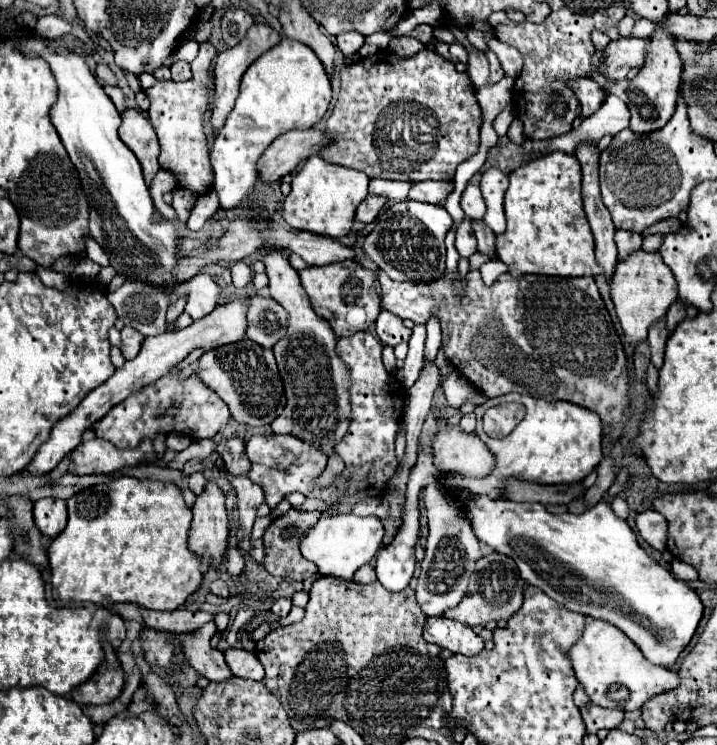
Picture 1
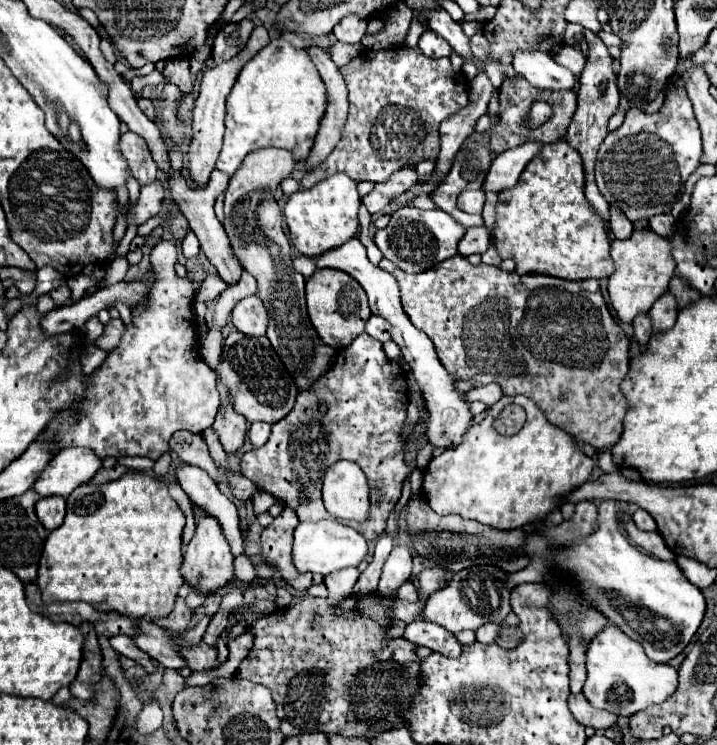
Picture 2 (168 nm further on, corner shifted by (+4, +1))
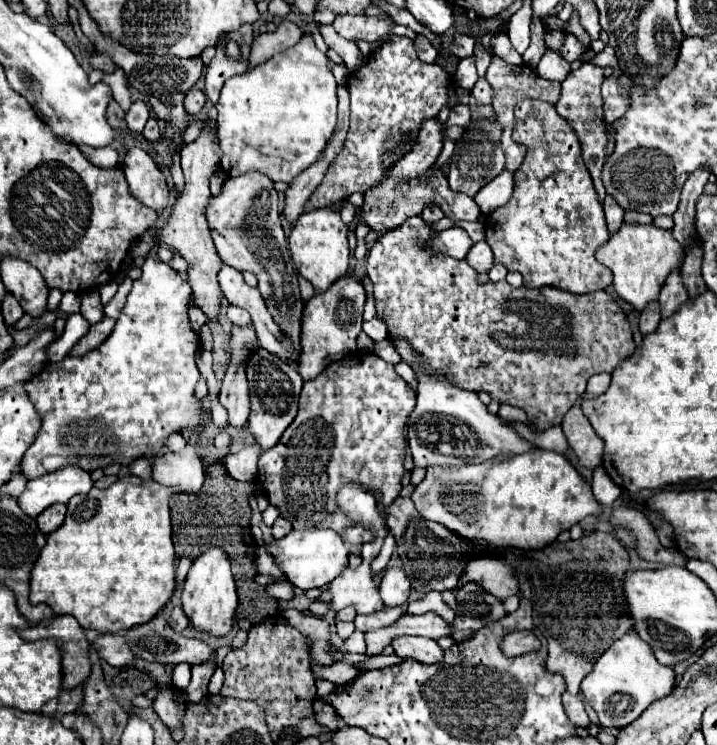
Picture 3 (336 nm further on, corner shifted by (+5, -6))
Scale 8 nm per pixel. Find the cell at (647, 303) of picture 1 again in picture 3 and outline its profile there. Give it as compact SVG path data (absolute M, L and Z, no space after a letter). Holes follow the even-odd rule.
M624 221L622 227L614 235L610 235L610 239L596 251L596 259L614 273L616 293L634 309L642 311L650 301L658 299L668 273L672 271L672 267L678 267L682 263L684 251L670 231L658 229L656 225Z

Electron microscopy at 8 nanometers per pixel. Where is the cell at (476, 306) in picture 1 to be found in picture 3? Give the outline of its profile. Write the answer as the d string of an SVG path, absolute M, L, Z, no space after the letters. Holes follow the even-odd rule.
M412 217L400 229L382 235L368 253L368 277L374 283L376 313L386 323L390 335L410 343L428 373L444 371L438 375L458 389L486 391L500 403L516 405L534 419L540 431L546 431L560 425L564 413L582 399L592 375L612 373L622 359L634 353L636 343L630 323L606 291L572 295L556 287L516 289L508 281L478 285L476 271L466 261L456 261L444 253L426 249L432 235L434 231L424 219ZM616 313L620 319L618 335Z

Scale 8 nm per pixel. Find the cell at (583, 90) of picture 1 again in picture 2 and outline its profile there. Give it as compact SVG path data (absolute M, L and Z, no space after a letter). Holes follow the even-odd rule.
M517 52L513 68L525 76L539 90L569 90L575 88L575 74L557 64L551 54L545 52Z

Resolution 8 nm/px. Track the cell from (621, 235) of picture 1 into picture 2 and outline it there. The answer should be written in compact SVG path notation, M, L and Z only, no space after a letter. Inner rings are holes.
M611 208L611 234L619 240L625 240L633 234L633 224L627 220L627 216L623 216L623 212L619 212L619 208Z

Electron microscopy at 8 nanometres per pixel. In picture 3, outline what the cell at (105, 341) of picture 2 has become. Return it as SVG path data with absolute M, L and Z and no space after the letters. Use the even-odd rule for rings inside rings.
M104 317L100 323L96 325L90 325L90 331L86 333L86 337L82 337L72 349L70 349L70 355L86 355L90 349L98 347L108 335L110 331L114 329L114 319L112 317Z

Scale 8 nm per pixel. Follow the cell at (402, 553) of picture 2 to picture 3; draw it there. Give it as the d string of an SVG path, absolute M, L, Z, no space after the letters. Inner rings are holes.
M398 567L386 569L382 583L380 583L380 597L386 607L400 607L408 601L410 595L410 581L406 573Z

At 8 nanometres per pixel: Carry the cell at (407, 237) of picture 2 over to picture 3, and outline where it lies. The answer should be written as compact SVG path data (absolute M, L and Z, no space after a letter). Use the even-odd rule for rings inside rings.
M452 227L446 231L438 231L434 235L434 239L430 241L430 249L434 251L442 251L454 259L466 259L468 251L472 249L472 239L468 237L468 233L460 227Z

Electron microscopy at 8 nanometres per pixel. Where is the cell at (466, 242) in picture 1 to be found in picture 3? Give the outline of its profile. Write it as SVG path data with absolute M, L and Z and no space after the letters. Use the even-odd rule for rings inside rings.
M486 241L476 243L476 245L470 249L466 261L468 261L470 267L474 267L478 273L488 273L488 271L494 267L494 255L492 255L492 251L490 251L490 247L488 247Z

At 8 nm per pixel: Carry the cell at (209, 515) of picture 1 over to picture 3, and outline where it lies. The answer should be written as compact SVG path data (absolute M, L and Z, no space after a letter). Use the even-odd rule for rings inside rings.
M210 547L204 555L200 555L186 577L186 583L182 587L182 609L186 617L190 619L190 625L198 631L224 637L234 627L234 613L238 605L236 585L230 571L230 561L226 559L226 553L220 547Z

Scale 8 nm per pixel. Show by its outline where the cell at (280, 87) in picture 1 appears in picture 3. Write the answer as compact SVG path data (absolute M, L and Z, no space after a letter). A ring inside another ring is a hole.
M304 33L298 45L274 55L270 61L228 79L222 87L218 109L218 143L222 149L220 165L230 177L244 175L248 171L262 171L274 181L290 183L298 173L310 167L324 151L334 125L336 125L336 79L326 67L328 57L318 51L312 35Z

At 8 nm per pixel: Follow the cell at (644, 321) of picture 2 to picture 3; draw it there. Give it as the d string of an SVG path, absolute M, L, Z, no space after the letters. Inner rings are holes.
M658 301L648 303L646 309L644 309L642 315L640 315L640 331L642 331L644 335L656 331L660 319L662 319L662 317L660 317L660 303L658 303Z

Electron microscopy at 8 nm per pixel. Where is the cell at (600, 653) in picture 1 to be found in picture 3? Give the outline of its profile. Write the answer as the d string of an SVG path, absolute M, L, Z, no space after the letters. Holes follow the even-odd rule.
M630 631L618 643L610 645L606 653L602 653L594 669L582 681L582 693L598 713L602 727L622 729L638 719L650 703L670 695L674 689L674 679L674 669L660 665L654 657L652 647L648 647L638 633Z

